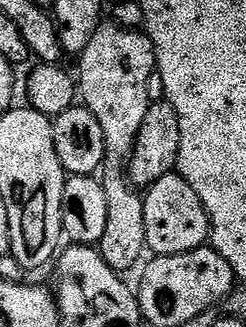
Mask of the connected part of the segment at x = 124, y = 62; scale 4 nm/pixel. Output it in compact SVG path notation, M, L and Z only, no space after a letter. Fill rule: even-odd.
M101 23L89 45L78 54L77 61L77 89L82 104L97 115L97 123L101 123L101 131L105 131L101 180L105 203L109 203L109 219L105 219L105 235L101 235L97 248L109 267L124 271L133 268L147 249L144 194L131 180L128 169L131 156L139 144L141 123L145 123L145 115L153 104L149 77L157 70L155 44L146 32L139 30L138 33L123 25Z

